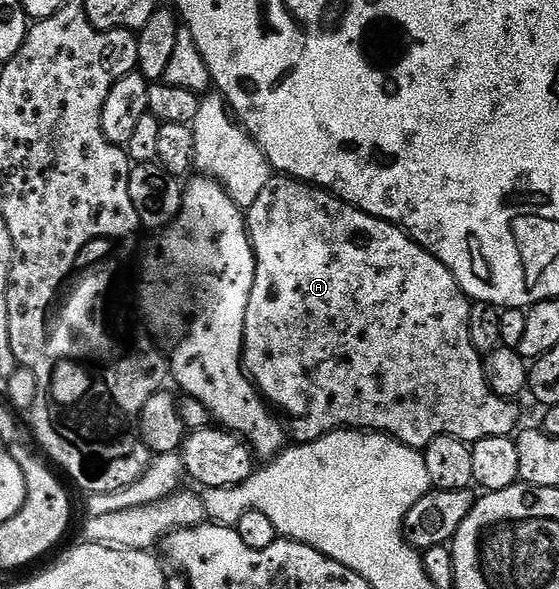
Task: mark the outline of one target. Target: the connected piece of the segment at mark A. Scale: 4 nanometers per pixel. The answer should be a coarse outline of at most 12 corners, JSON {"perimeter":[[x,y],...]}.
{"perimeter":[[272,175],[245,364],[308,444],[511,436],[472,301]]}

